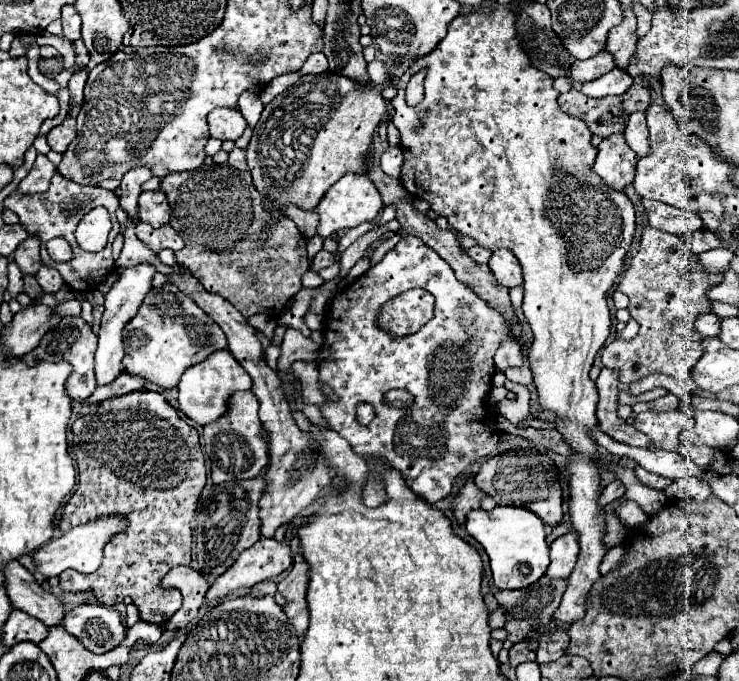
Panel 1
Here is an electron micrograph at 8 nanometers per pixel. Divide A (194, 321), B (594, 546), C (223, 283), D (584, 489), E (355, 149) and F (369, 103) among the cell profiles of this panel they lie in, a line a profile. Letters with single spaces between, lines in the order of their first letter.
A
B D
C
E F

